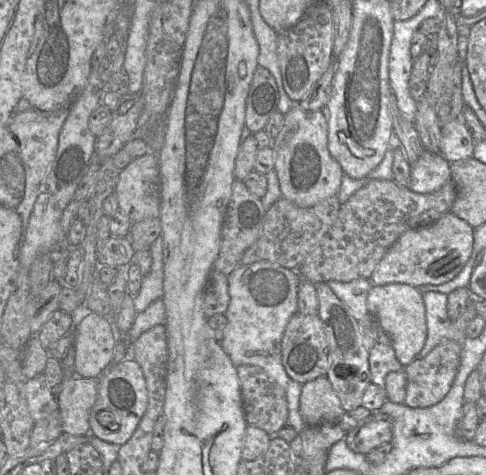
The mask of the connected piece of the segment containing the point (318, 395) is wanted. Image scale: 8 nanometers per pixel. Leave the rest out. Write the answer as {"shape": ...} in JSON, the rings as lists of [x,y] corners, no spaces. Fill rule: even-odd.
{"shape":[[[326,376],[302,385],[300,414],[307,426],[339,424],[345,411]]]}

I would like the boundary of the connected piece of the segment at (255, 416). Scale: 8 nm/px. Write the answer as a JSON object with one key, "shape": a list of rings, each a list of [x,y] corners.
{"shape":[[[240,365],[236,369],[247,424],[275,436],[288,420],[284,389],[260,367]]]}

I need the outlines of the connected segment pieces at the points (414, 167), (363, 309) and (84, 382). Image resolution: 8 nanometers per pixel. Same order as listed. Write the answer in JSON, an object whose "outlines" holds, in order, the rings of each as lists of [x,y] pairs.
{"outlines":[[[[424,150],[420,158],[411,165],[408,188],[420,194],[432,193],[449,181],[452,181],[450,162],[441,153]]],[[[355,279],[350,282],[328,281],[327,284],[357,321],[368,315],[367,296],[373,286],[369,279]]],[[[68,375],[56,396],[63,433],[90,434],[89,416],[97,399],[98,378]]]]}

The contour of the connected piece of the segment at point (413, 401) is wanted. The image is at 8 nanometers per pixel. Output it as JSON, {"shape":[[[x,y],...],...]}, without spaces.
{"shape":[[[449,340],[437,345],[424,358],[415,359],[405,367],[406,397],[404,404],[411,408],[427,408],[442,401],[452,387],[460,366],[461,345]]]}

